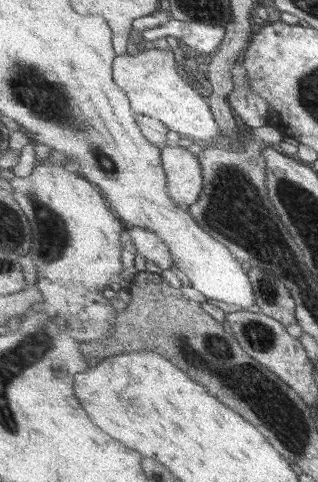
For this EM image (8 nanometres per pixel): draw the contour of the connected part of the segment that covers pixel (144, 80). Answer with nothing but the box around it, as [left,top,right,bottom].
[114,49,222,145]

